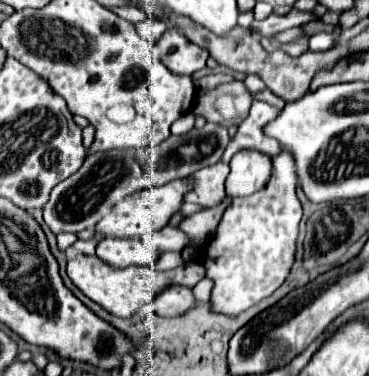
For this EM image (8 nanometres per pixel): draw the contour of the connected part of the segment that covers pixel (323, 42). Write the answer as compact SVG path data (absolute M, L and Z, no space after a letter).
M336 25L336 31L334 33L318 33L318 35L314 35L314 37L310 37L310 41L308 41L308 47L310 47L310 51L328 51L328 49L332 49L332 41L336 39L336 35L340 33L340 25Z

